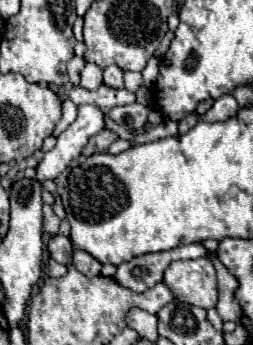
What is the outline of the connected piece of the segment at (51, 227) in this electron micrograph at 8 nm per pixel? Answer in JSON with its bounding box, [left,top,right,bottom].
[43,206,61,236]

